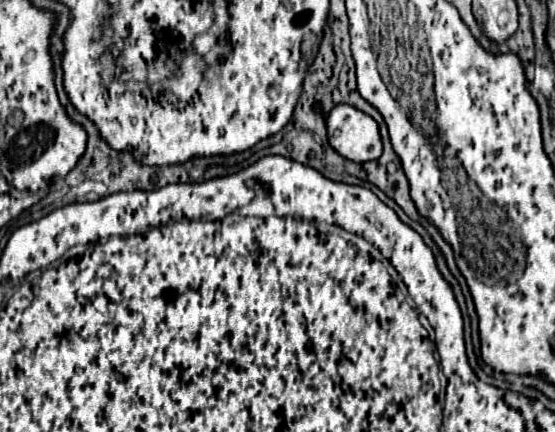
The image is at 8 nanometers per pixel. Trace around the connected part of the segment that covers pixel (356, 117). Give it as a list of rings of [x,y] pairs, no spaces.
[[[338,105],[330,113],[328,141],[342,157],[354,163],[374,161],[382,155],[378,123],[350,105]]]

